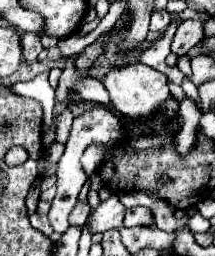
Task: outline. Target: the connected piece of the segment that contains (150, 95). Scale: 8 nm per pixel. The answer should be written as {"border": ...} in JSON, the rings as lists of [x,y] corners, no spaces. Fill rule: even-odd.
{"border":[[[143,63],[111,67],[103,79],[103,85],[109,91],[113,107],[127,117],[151,117],[151,113],[155,113],[163,105],[163,101],[171,97],[171,91],[167,87],[167,77]]]}

